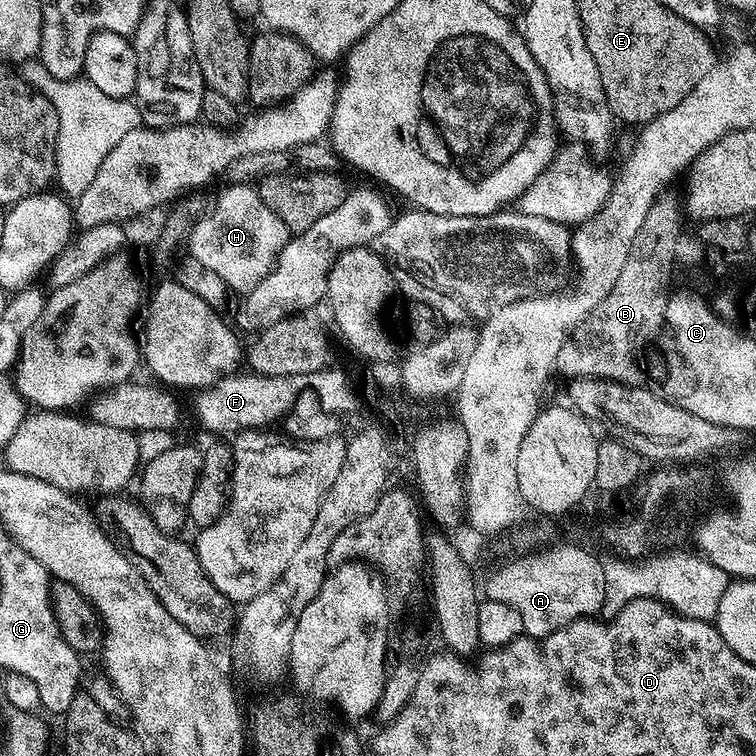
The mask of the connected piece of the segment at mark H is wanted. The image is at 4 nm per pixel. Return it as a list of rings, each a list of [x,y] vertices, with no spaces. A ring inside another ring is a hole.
[[[233,182],[192,227],[186,241],[187,251],[206,270],[210,270],[233,293],[254,290],[276,264],[278,254],[288,245],[290,233],[286,222],[262,202],[251,183]],[[252,186],[252,188],[251,188]]]

